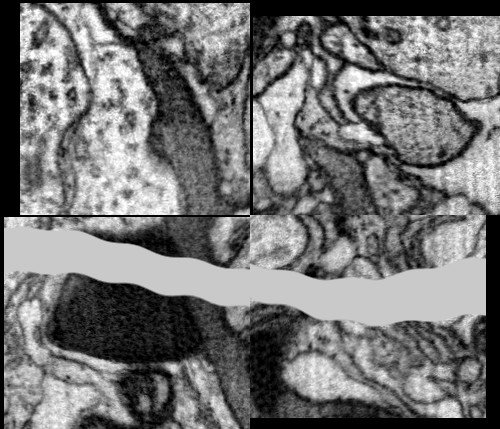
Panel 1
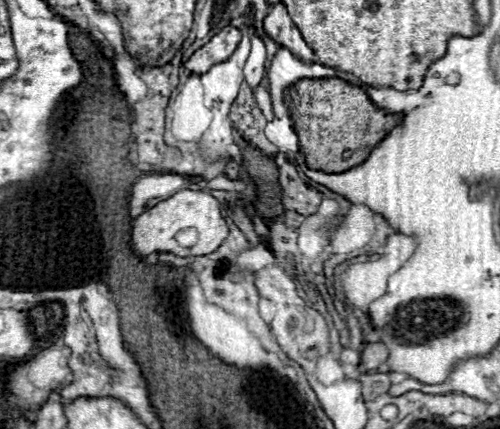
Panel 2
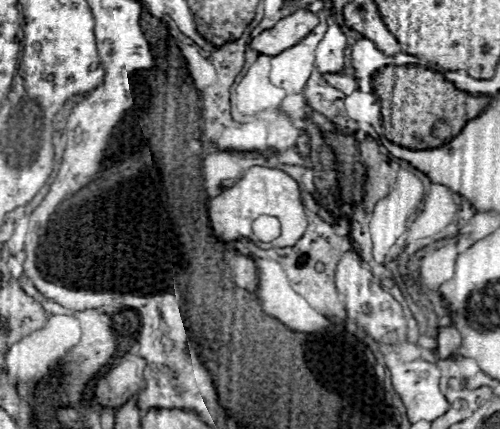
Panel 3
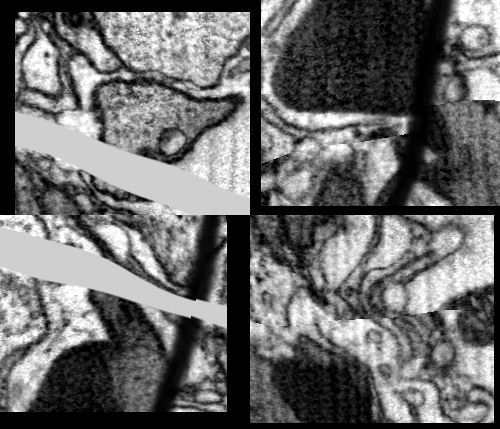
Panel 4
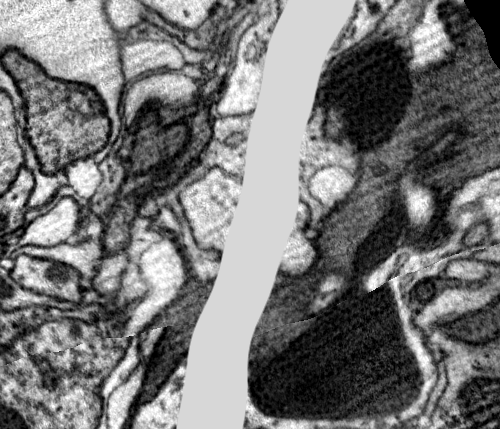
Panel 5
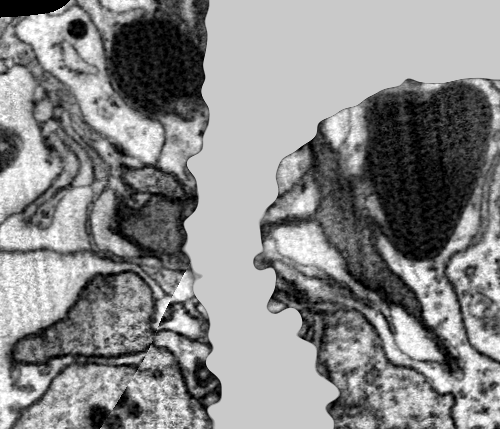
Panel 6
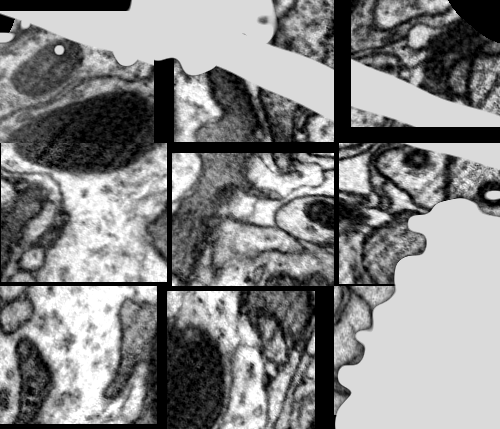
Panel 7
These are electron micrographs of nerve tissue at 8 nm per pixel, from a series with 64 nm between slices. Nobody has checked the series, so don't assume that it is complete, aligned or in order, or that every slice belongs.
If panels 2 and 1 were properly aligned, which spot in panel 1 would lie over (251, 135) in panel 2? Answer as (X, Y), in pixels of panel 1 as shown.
(327, 139)

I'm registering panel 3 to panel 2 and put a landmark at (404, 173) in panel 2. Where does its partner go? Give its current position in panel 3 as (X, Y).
(482, 161)

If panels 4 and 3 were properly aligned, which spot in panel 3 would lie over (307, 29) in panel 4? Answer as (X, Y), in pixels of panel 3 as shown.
(68, 204)

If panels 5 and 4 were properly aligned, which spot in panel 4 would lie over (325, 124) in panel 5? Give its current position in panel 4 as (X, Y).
(309, 337)

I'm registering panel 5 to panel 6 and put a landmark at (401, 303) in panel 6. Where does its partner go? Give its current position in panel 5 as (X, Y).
(151, 377)

